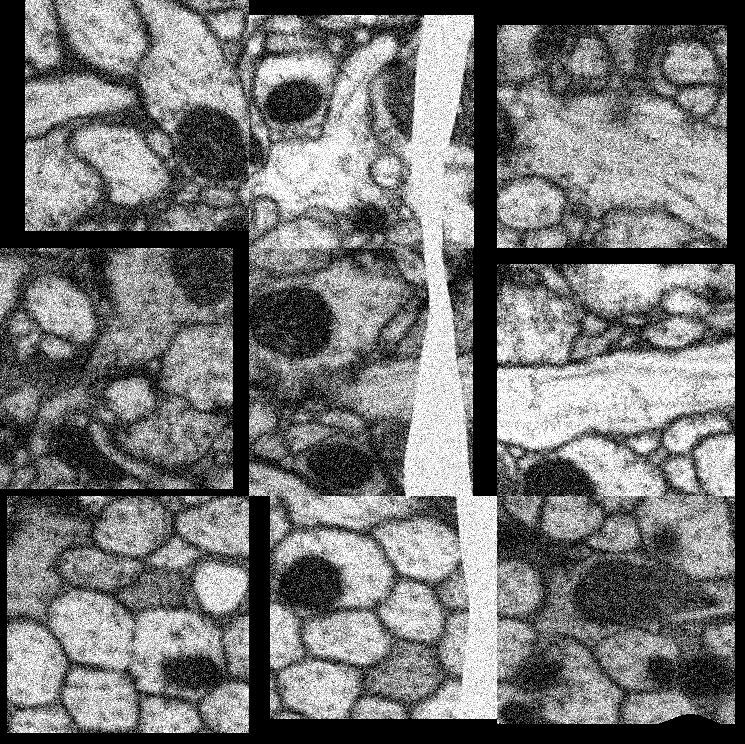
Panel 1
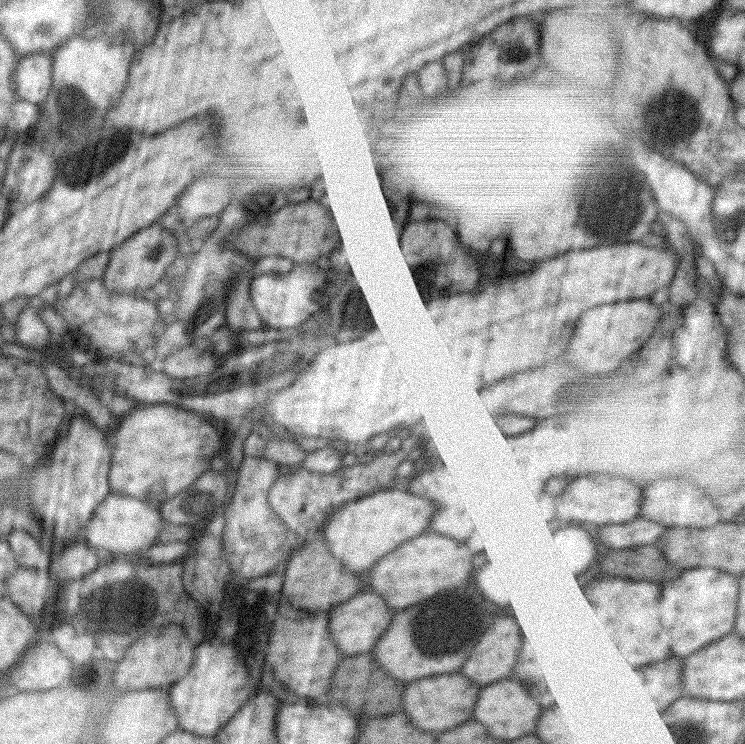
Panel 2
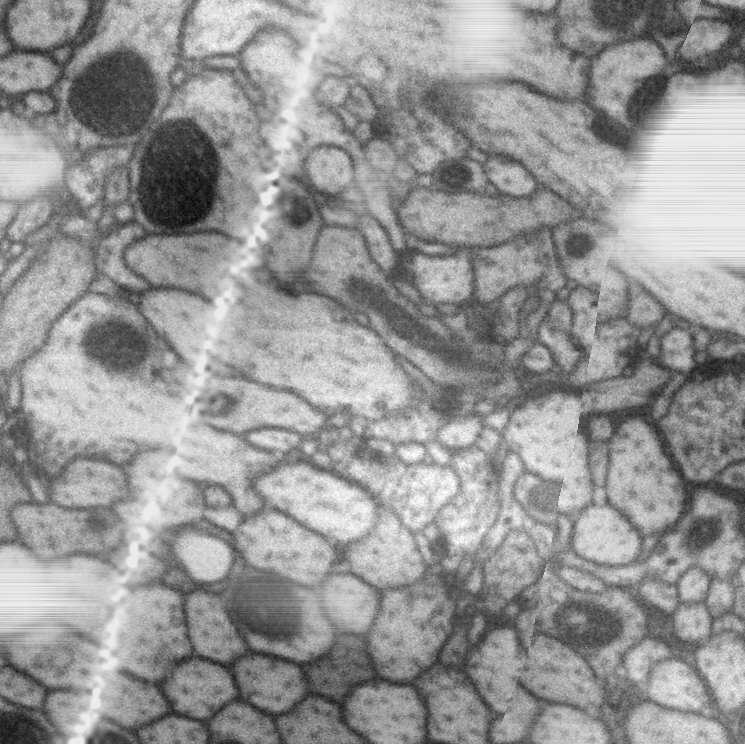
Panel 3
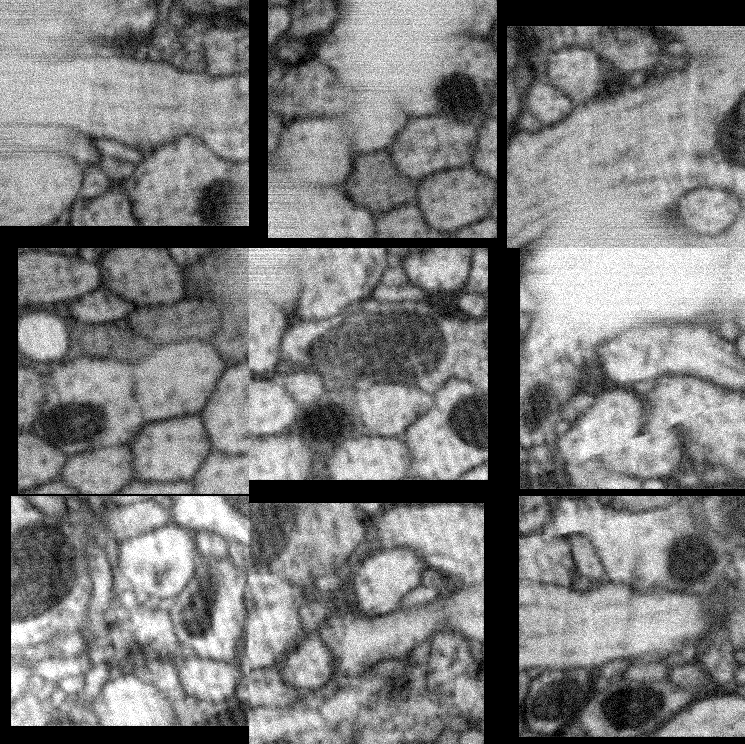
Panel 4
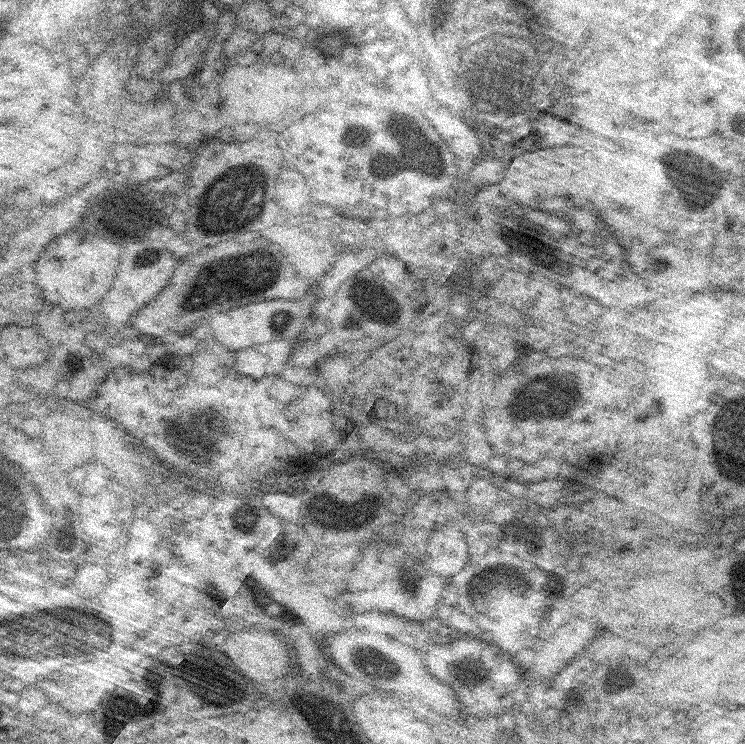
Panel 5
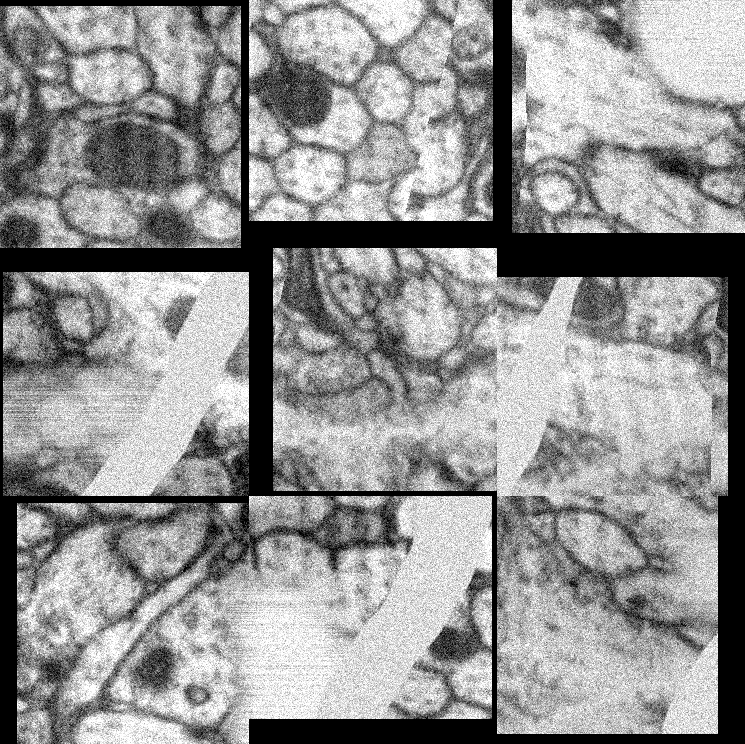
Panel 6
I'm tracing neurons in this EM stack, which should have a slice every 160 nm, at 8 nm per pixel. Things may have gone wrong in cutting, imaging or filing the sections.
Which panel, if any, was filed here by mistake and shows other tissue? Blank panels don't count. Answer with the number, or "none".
5

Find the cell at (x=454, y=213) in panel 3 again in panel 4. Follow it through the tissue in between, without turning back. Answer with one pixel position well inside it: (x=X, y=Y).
(x=137, y=715)

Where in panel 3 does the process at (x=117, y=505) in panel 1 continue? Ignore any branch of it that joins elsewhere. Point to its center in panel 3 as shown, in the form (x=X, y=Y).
(x=90, y=482)

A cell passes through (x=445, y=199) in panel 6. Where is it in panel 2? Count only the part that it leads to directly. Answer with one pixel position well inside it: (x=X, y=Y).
(x=311, y=737)

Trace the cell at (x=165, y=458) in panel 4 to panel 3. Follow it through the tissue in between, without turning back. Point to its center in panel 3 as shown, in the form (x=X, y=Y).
(x=48, y=651)

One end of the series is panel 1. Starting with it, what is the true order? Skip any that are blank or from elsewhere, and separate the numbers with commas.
1, 4, 6, 2, 3

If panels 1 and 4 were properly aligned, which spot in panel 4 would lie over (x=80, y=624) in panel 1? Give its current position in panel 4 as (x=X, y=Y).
(x=180, y=380)

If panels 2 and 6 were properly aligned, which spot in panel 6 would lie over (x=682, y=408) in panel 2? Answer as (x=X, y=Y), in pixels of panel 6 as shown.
(x=546, y=619)

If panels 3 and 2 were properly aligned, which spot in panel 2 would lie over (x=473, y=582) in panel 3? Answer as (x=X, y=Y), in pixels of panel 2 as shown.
(x=251, y=594)

